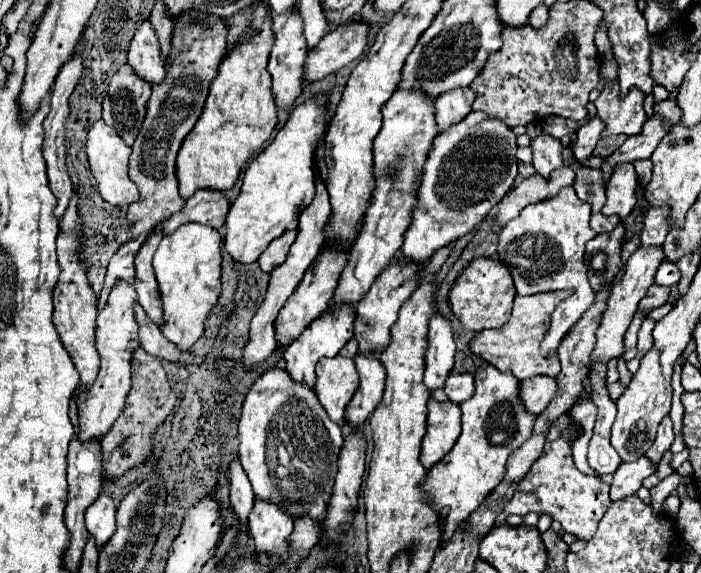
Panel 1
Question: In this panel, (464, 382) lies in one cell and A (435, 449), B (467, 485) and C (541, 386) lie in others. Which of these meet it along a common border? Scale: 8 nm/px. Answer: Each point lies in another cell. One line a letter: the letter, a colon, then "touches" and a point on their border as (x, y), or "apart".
A: touches (454, 401)
B: touches (473, 391)
C: apart

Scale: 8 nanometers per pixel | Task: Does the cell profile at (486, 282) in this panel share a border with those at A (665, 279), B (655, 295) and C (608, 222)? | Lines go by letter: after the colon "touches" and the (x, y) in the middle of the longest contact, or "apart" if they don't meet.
A: apart
B: apart
C: apart

